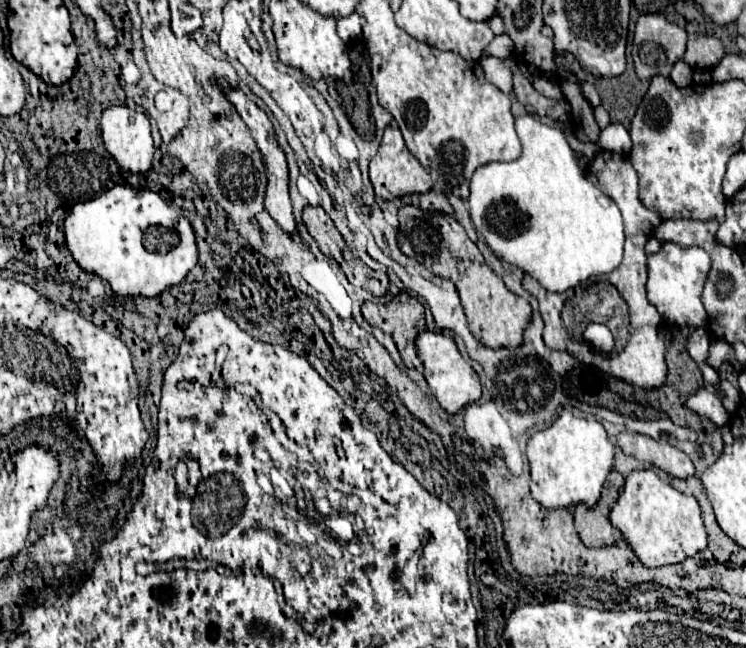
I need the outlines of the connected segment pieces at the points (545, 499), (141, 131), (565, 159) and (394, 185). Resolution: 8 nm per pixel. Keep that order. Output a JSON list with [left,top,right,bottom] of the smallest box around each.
[[526,411,616,509],[102,105,154,173],[470,115,624,291],[370,127,432,201]]

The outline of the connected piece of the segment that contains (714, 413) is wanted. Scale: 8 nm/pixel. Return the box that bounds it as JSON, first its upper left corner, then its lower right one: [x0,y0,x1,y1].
[686,389,728,427]

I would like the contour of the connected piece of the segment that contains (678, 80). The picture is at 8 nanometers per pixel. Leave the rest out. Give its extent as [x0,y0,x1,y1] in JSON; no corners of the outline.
[670,61,692,87]

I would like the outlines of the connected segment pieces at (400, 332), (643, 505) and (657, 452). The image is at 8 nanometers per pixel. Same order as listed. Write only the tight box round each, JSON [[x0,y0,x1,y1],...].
[[362,293,426,373],[610,469,706,567],[616,431,694,479]]

